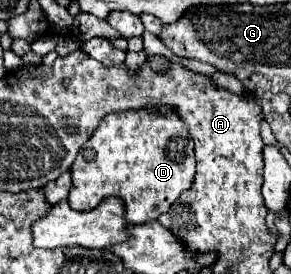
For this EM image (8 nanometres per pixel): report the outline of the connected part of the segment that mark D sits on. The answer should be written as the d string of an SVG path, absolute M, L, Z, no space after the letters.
M177 110L169 112L169 116L149 116L149 112L113 112L107 114L93 136L83 144L79 150L73 166L71 166L71 192L69 192L69 206L79 212L93 210L103 198L117 196L125 202L125 220L131 224L145 224L157 220L165 214L171 204L179 198L181 192L189 190L195 176L195 154L193 154L193 140L189 136L187 124L181 120Z

